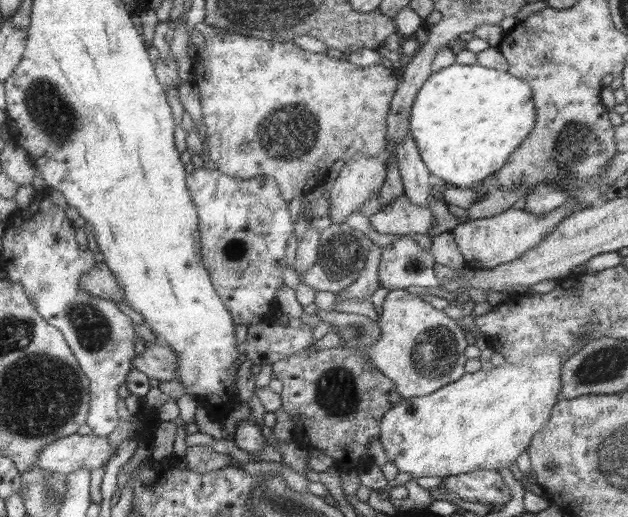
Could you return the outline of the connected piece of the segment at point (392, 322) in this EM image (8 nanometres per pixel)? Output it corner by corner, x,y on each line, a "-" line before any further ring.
394,289
385,297
382,314
378,321
381,335
379,340
370,347
370,356
380,372
395,382
397,392
400,392
404,399
432,394
447,384
455,383
464,375
466,332
464,332
464,328
460,328
460,325
456,324
455,319
444,313
406,289

